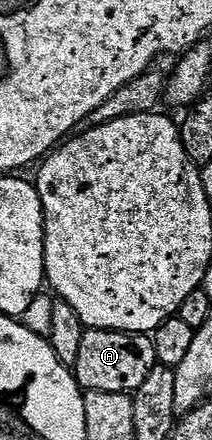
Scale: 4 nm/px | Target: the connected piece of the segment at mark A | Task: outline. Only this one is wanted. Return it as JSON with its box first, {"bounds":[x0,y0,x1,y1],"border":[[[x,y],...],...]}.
{"bounds":[72,330,156,394],"border":[[[86,330],[82,333],[80,350],[72,365],[74,379],[83,389],[92,392],[124,392],[133,394],[156,366],[149,335],[133,332]]]}

